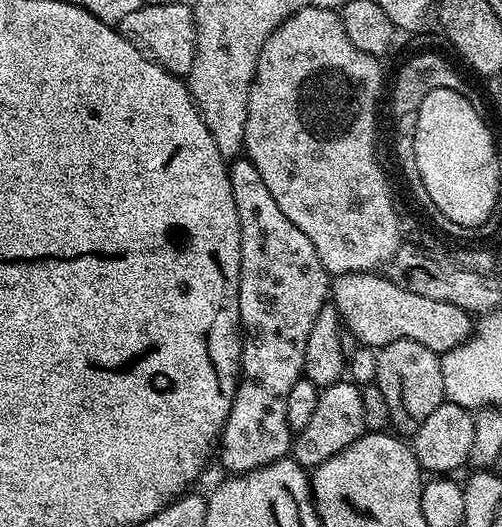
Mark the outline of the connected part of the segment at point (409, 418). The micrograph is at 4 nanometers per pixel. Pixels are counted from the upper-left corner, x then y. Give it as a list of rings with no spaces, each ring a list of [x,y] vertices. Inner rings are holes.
[[[409,339],[390,341],[390,345],[376,351],[376,356],[378,369],[374,385],[382,389],[382,397],[386,397],[392,418],[391,426],[401,436],[411,437],[416,434],[418,425],[422,425],[422,421],[426,421],[426,417],[430,417],[430,413],[434,413],[434,409],[445,402],[441,356],[426,349],[426,345]]]

